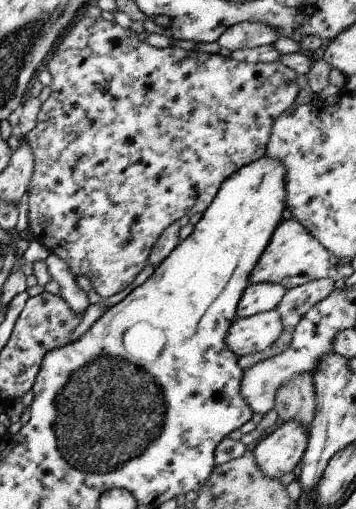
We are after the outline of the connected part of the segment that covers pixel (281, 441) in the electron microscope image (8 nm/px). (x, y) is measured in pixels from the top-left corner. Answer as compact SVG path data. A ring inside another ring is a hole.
M290 420L260 439L253 454L262 474L276 480L286 472L297 471L309 434L308 426Z

